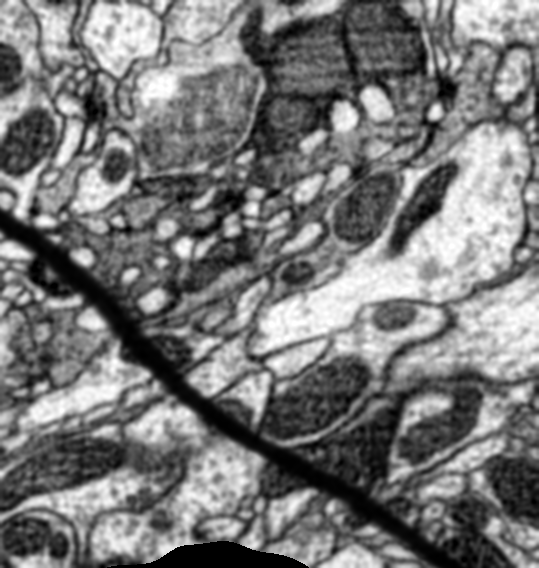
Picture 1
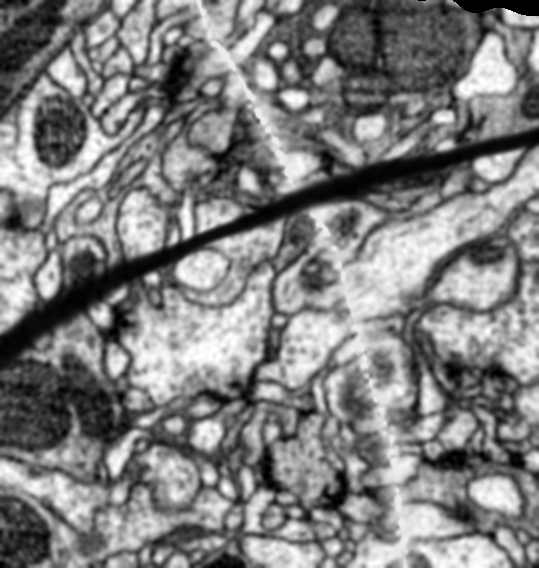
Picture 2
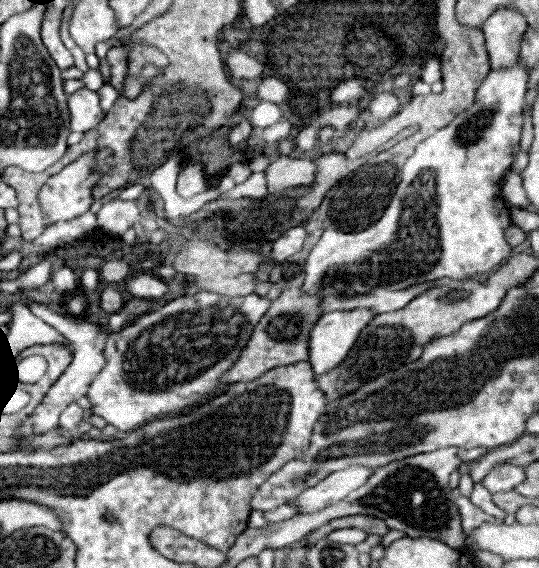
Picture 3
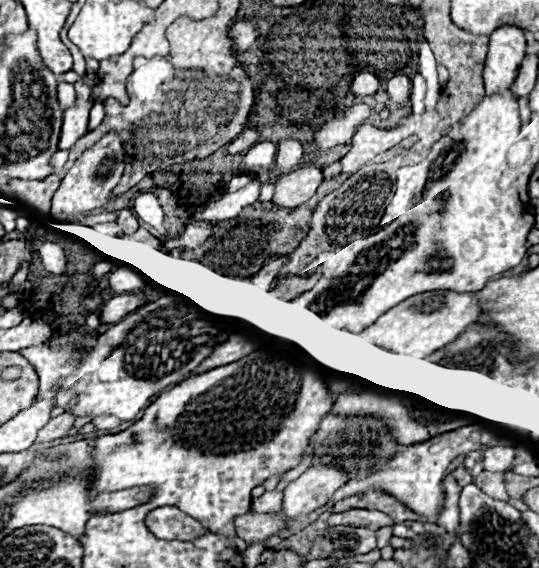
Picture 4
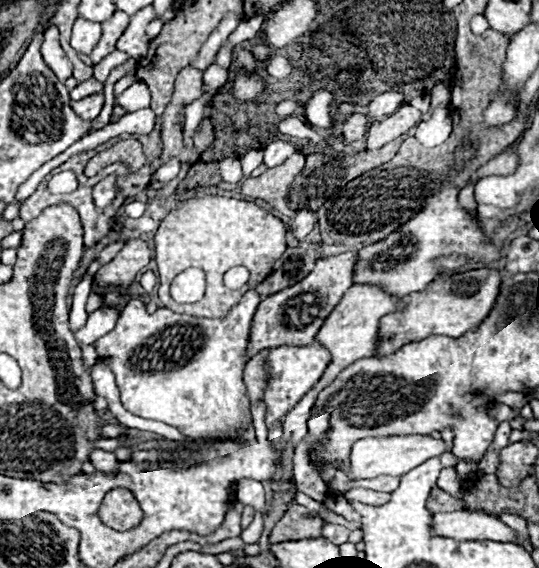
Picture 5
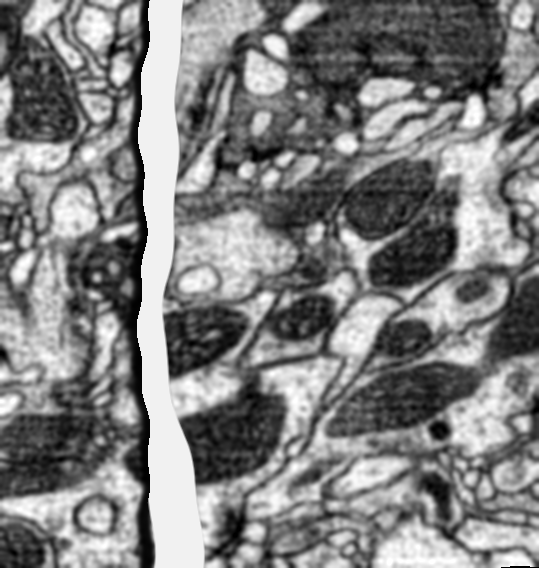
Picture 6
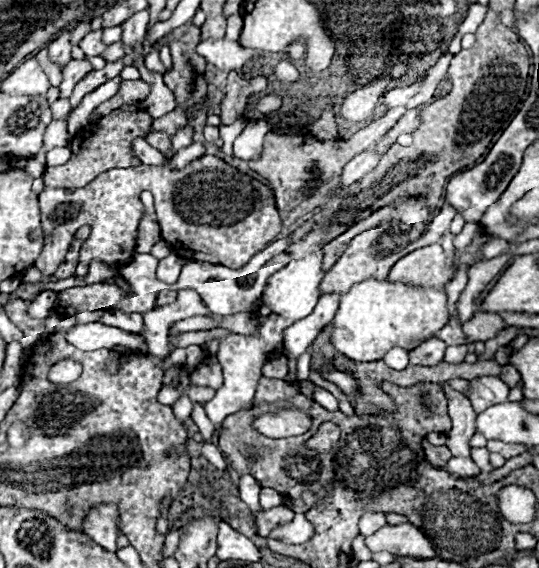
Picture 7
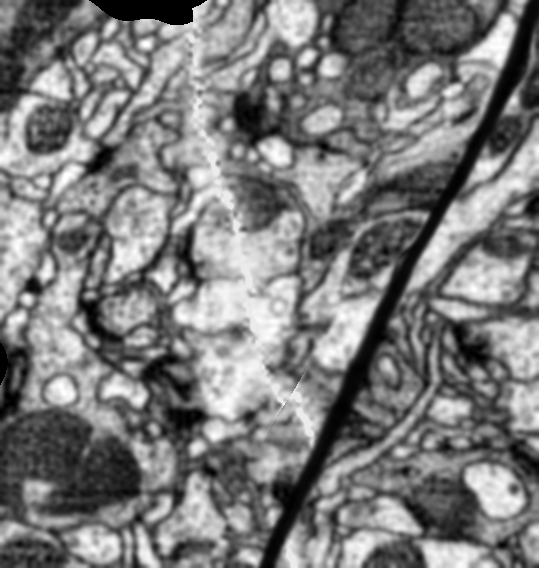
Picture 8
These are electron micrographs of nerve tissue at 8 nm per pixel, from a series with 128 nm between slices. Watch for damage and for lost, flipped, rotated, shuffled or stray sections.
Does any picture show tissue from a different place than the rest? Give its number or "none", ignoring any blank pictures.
none

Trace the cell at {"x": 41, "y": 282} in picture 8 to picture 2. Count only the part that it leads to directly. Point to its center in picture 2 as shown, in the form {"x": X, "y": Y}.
{"x": 49, "y": 282}

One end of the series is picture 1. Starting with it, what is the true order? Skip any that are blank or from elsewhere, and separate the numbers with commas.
1, 4, 3, 6, 5, 2, 8, 7

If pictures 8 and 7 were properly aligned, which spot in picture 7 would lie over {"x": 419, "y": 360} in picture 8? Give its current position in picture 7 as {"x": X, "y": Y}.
{"x": 451, "y": 382}

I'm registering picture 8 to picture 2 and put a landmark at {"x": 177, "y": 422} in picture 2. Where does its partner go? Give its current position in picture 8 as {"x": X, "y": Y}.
{"x": 191, "y": 458}

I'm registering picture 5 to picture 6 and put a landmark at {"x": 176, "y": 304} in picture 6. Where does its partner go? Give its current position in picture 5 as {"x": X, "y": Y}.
{"x": 170, "y": 308}

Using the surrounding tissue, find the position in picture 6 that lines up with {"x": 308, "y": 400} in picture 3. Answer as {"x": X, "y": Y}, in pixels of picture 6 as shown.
{"x": 311, "y": 400}

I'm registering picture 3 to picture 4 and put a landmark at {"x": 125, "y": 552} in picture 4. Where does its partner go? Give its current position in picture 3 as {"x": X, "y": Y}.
{"x": 123, "y": 561}

